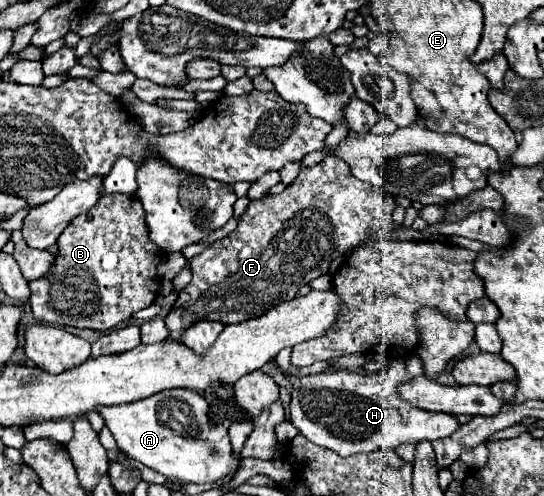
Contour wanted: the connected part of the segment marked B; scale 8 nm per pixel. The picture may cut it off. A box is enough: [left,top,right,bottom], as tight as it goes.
[28,192,162,332]

